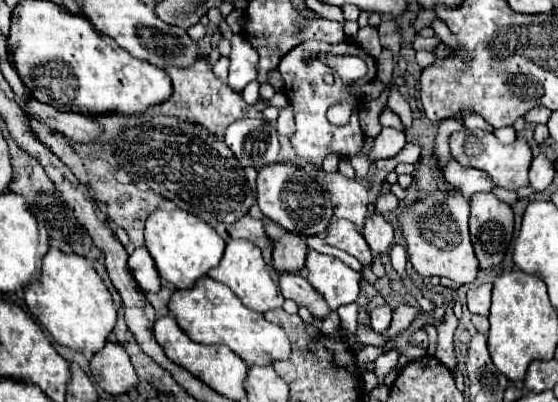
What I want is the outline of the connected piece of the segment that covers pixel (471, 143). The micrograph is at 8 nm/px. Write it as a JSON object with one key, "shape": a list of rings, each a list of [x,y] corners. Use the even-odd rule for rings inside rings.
{"shape":[[[465,128],[461,132],[453,132],[449,142],[451,142],[451,158],[455,158],[459,164],[465,164],[469,168],[479,168],[487,172],[499,188],[517,190],[521,186],[529,186],[527,172],[529,172],[533,154],[525,138],[517,138],[513,144],[501,144],[493,132]]]}

